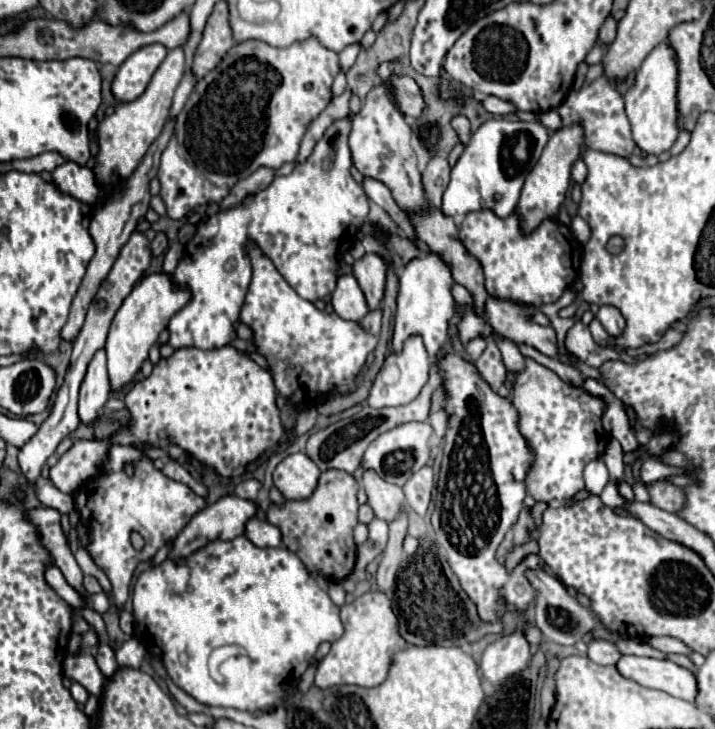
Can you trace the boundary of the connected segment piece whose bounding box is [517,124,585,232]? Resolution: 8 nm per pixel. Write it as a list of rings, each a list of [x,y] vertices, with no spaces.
[[[581,124],[561,126],[549,138],[549,142],[547,142],[547,146],[545,146],[545,150],[543,150],[537,166],[527,176],[523,192],[521,192],[521,198],[517,202],[517,212],[521,216],[521,228],[523,228],[523,232],[531,232],[547,216],[551,216],[551,218],[557,216],[557,210],[563,204],[567,188],[569,188],[569,182],[571,182],[571,166],[581,156],[583,140],[585,140],[585,134],[583,134]]]

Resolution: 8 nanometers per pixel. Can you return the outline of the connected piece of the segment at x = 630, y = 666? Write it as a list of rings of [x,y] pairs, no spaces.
[[[621,656],[617,668],[623,676],[647,686],[665,690],[671,696],[683,698],[687,702],[695,702],[697,698],[697,676],[671,662],[657,658],[641,658],[641,656]]]

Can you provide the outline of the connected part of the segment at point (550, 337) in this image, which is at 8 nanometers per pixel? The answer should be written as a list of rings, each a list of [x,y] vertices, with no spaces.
[[[489,298],[485,304],[485,318],[491,326],[495,326],[495,330],[499,330],[499,334],[513,342],[525,342],[559,362],[571,364],[569,356],[559,352],[555,330],[551,326],[539,326],[529,320],[529,314],[533,312],[535,308],[521,308],[509,300],[499,298]]]

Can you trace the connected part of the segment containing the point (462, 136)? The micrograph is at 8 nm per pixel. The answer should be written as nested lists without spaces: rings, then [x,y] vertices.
[[[453,116],[453,120],[451,120],[451,124],[453,124],[453,128],[455,128],[455,132],[459,134],[459,140],[463,142],[463,144],[467,144],[469,142],[469,138],[471,138],[471,132],[469,132],[469,120],[465,118],[465,116]]]

